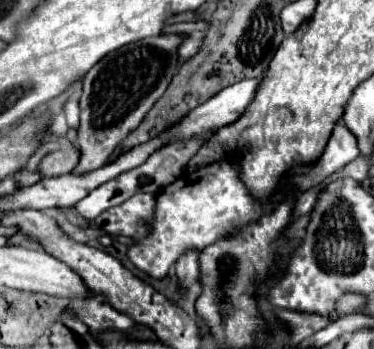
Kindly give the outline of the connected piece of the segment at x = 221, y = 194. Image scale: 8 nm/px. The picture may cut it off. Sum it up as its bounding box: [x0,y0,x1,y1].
[127,159,267,279]

